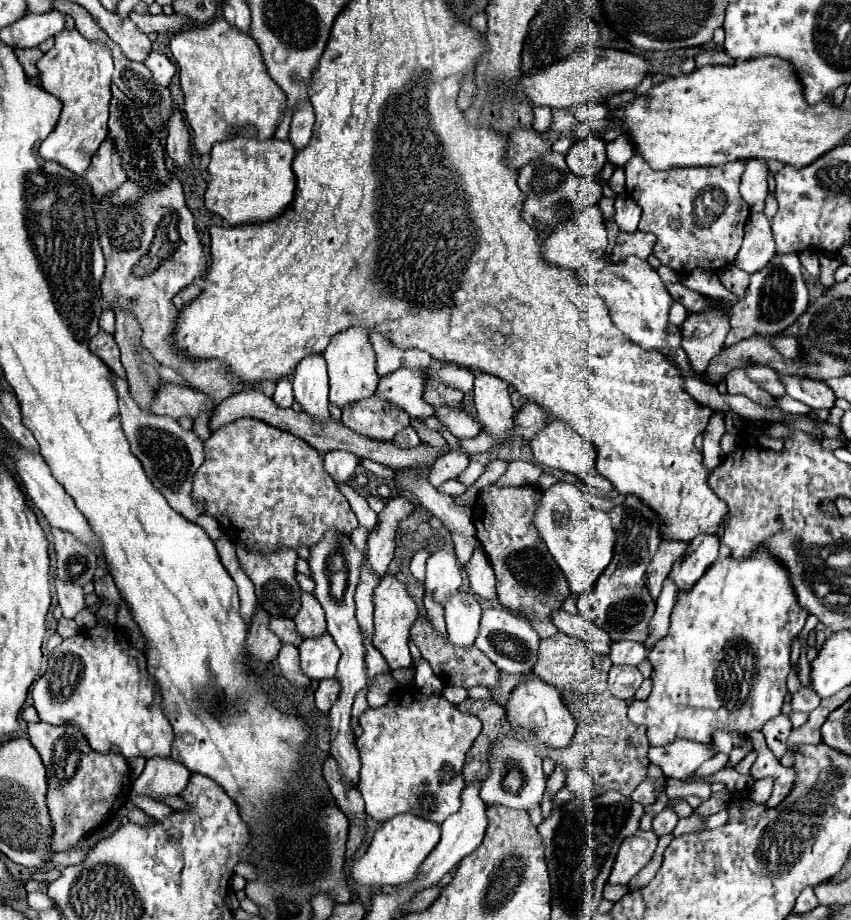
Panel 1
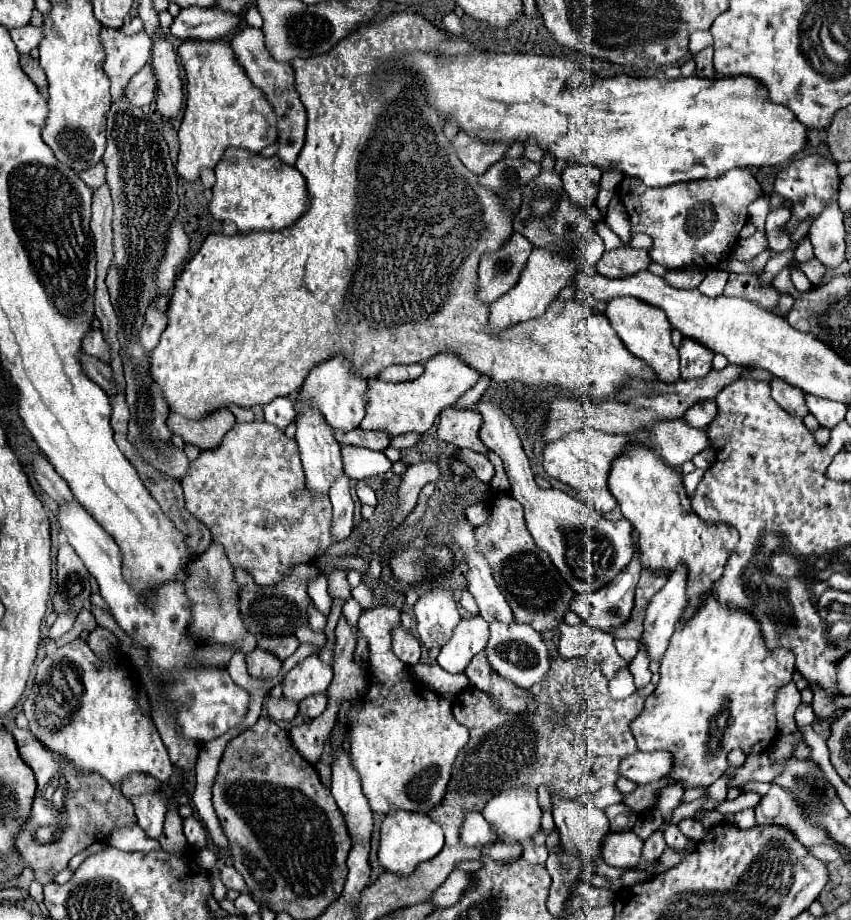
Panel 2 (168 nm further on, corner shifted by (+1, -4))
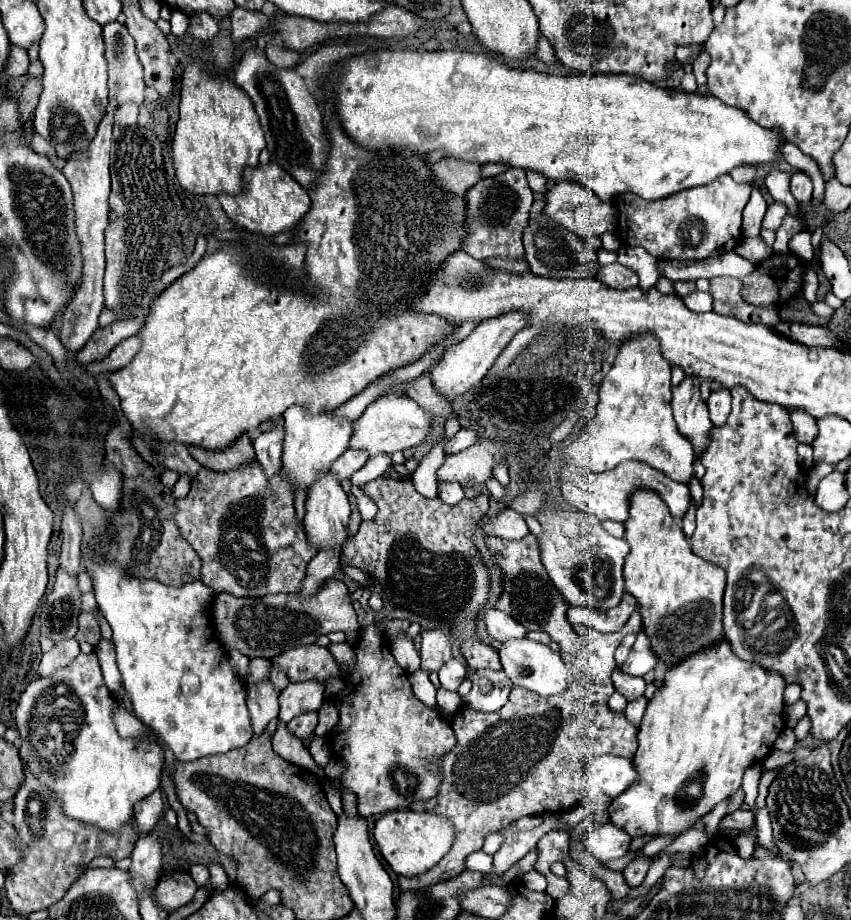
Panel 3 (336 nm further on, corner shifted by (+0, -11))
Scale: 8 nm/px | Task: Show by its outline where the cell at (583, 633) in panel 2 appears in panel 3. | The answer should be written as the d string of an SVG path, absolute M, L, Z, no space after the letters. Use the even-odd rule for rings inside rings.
M614 670L612 680L614 680L614 688L616 688L620 694L624 694L628 702L638 700L638 698L642 698L642 696L644 696L646 682L644 682L642 678L628 676L628 674L622 674L620 670Z

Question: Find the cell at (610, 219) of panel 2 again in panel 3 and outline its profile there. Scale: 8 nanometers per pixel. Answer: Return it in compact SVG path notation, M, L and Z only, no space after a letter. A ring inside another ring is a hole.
M622 246L618 250L618 262L638 274L638 288L650 290L660 280L660 270L656 264L656 258L652 258L644 248L628 248Z

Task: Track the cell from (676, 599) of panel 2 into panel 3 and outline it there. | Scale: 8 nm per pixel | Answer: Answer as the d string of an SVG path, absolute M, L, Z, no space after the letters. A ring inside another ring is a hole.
M638 632L638 638L632 646L632 652L628 654L628 660L618 666L620 672L628 674L628 676L644 676L646 672L650 672L656 666L656 656L650 650L650 640L644 632Z

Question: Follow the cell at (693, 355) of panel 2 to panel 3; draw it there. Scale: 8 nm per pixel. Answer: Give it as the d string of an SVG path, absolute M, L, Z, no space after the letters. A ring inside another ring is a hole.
M684 378L684 382L672 388L672 410L676 426L680 428L682 436L692 440L692 448L696 452L696 460L708 448L712 422L708 418L708 408L700 400L700 384L696 378Z

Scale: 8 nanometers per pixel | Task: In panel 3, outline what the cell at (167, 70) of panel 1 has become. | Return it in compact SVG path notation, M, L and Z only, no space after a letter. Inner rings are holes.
M128 102L120 108L116 108L116 112L114 112L114 124L122 126L122 128L134 126L136 118L138 118L138 106L134 102Z

